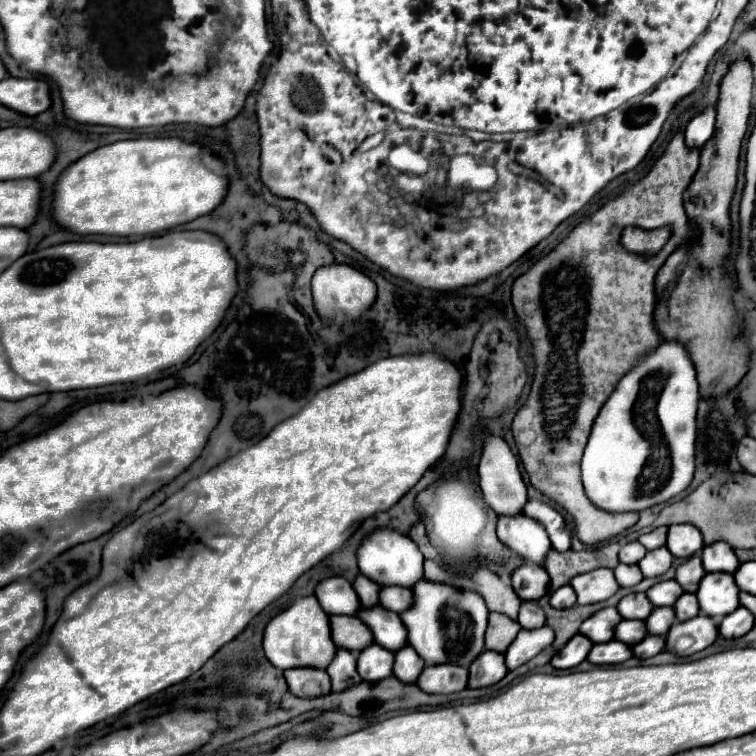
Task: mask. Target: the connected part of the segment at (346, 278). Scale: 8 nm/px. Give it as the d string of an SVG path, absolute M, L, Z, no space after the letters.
M330 264L330 266L322 266L316 270L312 278L312 296L314 296L318 314L322 314L326 324L334 326L334 324L342 324L346 318L356 316L350 312L366 310L376 298L376 284L364 272L348 264Z

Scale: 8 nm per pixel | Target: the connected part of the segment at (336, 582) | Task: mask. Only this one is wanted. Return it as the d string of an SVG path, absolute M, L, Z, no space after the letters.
M326 578L316 586L316 598L328 616L356 616L360 598L346 578Z

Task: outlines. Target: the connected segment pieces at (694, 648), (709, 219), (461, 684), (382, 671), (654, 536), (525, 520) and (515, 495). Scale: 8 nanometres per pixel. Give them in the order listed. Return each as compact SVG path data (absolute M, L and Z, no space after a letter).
M696 616L688 622L678 622L670 628L670 632L666 636L666 640L668 640L666 650L674 650L674 644L680 636L692 636L694 638L694 644L690 646L690 650L684 652L684 656L690 656L690 654L700 652L700 650L704 650L716 642L718 624L714 618L708 618L708 616Z
M738 58L728 74L722 78L720 84L720 98L718 98L718 116L716 116L716 132L714 136L702 146L700 150L700 170L696 172L694 180L686 188L684 194L684 208L688 218L700 228L700 242L694 242L686 248L676 250L660 268L654 292L656 292L656 308L654 308L654 326L658 330L658 336L662 342L680 342L690 354L690 360L696 368L696 378L700 386L700 398L720 398L730 388L734 388L742 376L748 370L748 348L746 340L742 336L742 320L738 318L738 312L732 304L732 300L726 296L728 286L724 282L724 270L722 262L728 254L730 244L730 218L728 218L728 206L730 198L736 186L736 174L738 174L738 154L740 144L748 128L748 116L750 116L750 98L752 98L752 64L748 58Z
M426 666L416 682L426 694L454 694L468 688L468 670L460 666Z
M372 644L368 646L368 650L362 650L358 654L358 672L364 682L380 682L384 678L390 678L392 668L394 668L394 654L390 650L384 650L382 646Z
M662 526L662 528L656 528L656 530L640 536L638 540L644 544L646 550L654 550L654 548L660 548L666 544L666 532L668 532L668 528Z
M520 514L520 518L498 518L498 538L524 562L538 566L544 566L552 548L546 530L526 514Z
M498 436L486 438L482 458L478 464L478 476L480 476L480 488L484 494L484 500L498 516L516 516L524 510L524 504L528 502L526 484L518 470L518 460L514 458L514 454L510 452L508 444L502 438Z

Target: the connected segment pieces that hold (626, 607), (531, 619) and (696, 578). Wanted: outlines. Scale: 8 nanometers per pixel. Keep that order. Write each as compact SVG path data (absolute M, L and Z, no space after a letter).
M628 594L618 602L618 612L626 620L646 620L652 608L646 594Z
M522 602L520 606L520 616L518 616L518 624L524 628L524 630L536 630L536 628L542 628L546 624L546 616L542 612L540 606L536 606L534 602Z
M692 556L676 568L676 582L680 582L680 586L686 592L696 592L698 586L700 586L700 580L704 578L704 574L706 574L706 570L702 566L700 556Z

